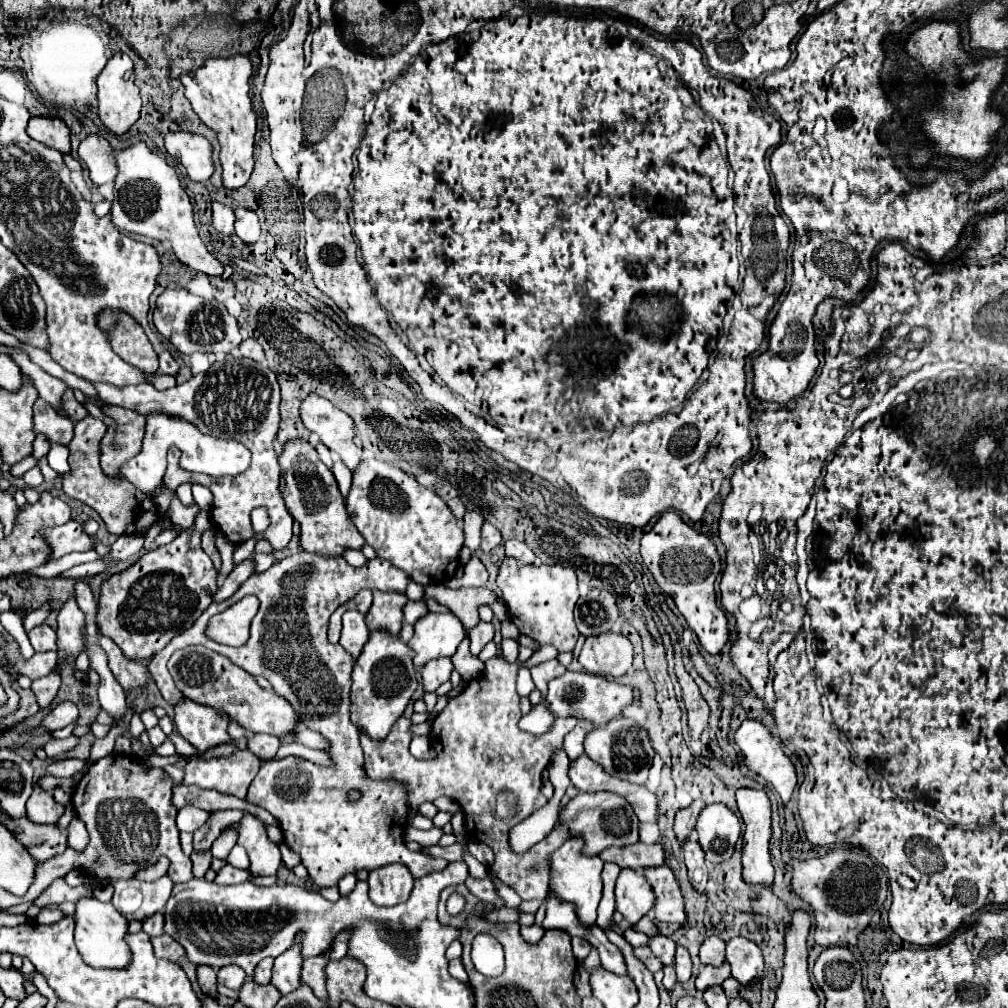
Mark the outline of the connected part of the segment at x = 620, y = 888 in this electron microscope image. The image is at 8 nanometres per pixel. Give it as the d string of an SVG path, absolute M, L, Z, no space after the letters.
M624 868L616 880L616 910L628 924L636 924L654 906L654 892L648 880L632 868Z

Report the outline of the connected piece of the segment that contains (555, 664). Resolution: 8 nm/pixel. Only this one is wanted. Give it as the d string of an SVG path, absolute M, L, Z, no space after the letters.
M550 660L550 662L544 662L536 668L532 668L532 680L534 680L536 688L540 692L544 692L548 688L548 682L556 676L562 676L564 672L566 672L566 668L558 660Z

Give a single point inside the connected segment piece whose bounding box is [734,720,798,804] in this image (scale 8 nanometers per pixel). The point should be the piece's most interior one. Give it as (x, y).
(761, 753)

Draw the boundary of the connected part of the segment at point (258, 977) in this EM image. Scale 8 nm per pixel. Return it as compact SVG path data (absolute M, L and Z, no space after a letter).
M264 958L264 960L256 966L256 972L254 972L254 976L252 976L252 980L254 980L256 984L268 984L268 982L270 982L272 962L274 962L274 958Z

